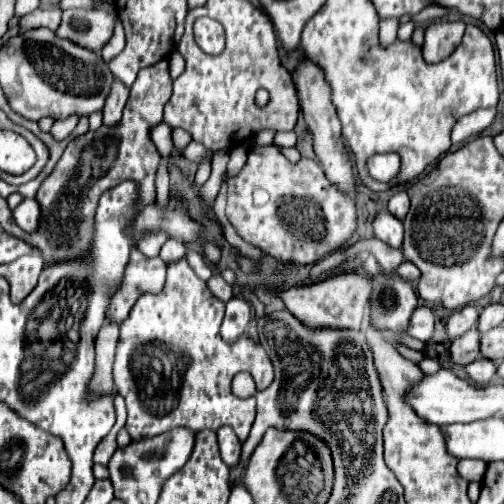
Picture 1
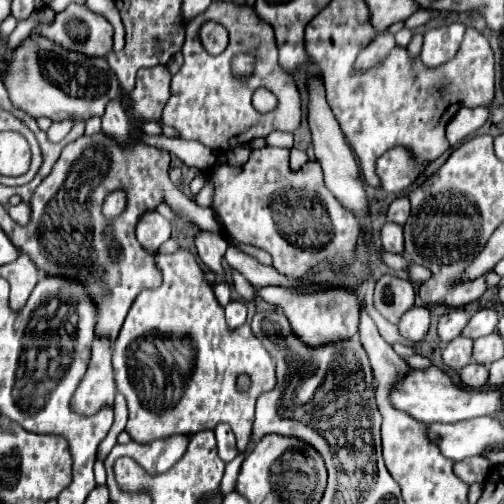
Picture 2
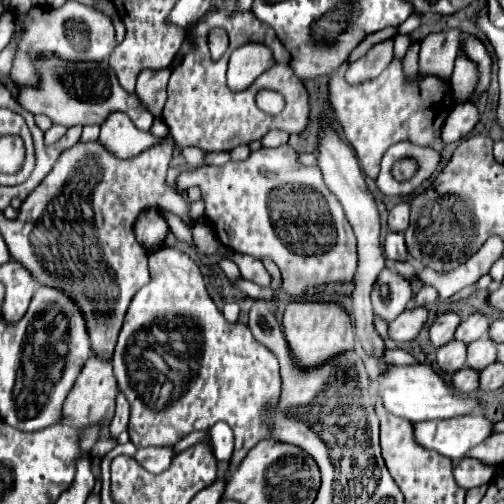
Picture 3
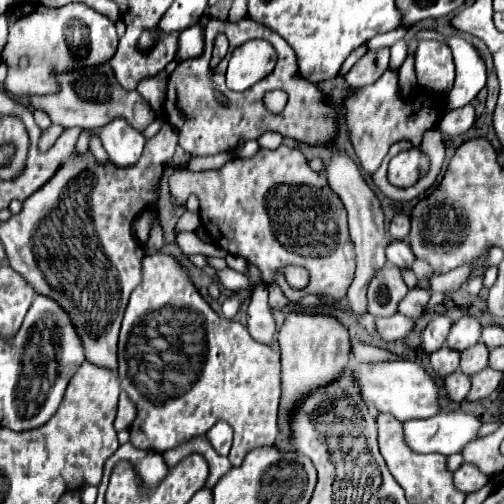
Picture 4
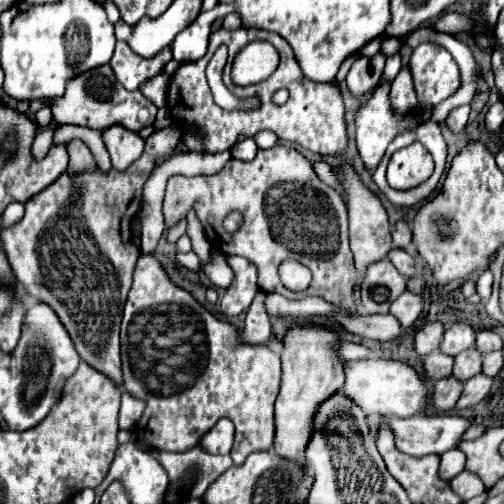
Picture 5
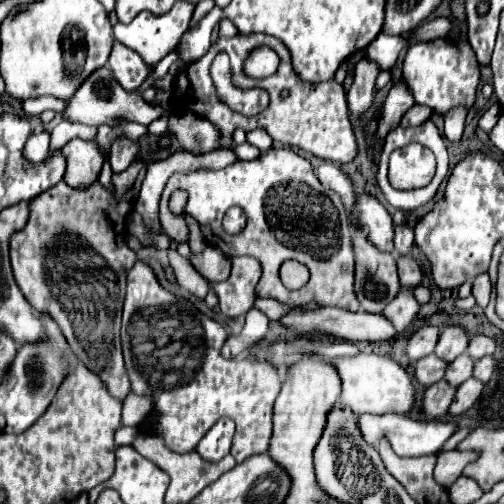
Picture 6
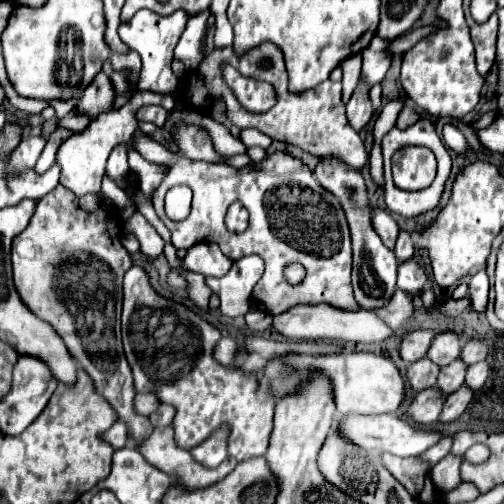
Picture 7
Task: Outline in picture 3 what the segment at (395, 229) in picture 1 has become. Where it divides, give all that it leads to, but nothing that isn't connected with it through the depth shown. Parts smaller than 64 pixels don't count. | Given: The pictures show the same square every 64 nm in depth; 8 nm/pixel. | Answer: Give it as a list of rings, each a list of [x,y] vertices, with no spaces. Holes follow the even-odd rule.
[[[390,232],[386,236],[386,242],[384,242],[384,252],[386,252],[386,258],[388,260],[406,260],[408,258],[408,250],[406,250],[406,244],[404,244],[404,236],[402,234],[396,234],[396,232]]]

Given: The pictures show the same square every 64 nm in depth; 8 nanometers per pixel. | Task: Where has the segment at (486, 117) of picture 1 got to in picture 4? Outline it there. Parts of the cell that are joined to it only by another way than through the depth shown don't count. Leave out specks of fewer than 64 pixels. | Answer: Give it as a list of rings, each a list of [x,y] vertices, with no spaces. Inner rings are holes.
[[[468,104],[464,108],[458,108],[458,110],[448,112],[440,120],[438,130],[442,132],[444,138],[454,138],[454,136],[462,136],[472,124],[474,124],[474,108]]]

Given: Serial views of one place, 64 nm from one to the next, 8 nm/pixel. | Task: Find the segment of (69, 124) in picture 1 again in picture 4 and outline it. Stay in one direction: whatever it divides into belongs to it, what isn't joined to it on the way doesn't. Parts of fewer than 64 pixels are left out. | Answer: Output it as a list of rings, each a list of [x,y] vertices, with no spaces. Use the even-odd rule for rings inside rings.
[[[52,124],[48,130],[44,130],[42,136],[40,136],[40,140],[38,140],[40,152],[46,152],[46,150],[58,140],[58,136],[62,134],[62,130],[64,130],[64,128],[60,128],[60,126],[56,126],[56,124]]]

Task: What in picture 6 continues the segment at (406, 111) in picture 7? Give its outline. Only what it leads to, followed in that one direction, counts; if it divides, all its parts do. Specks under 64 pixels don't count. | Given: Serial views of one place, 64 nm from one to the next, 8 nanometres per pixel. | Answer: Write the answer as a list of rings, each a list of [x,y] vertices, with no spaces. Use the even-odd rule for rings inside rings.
[[[414,104],[414,106],[402,116],[400,126],[404,126],[404,128],[408,128],[408,126],[418,126],[418,124],[422,124],[426,118],[430,118],[430,114],[432,114],[430,108],[420,106],[420,104]]]

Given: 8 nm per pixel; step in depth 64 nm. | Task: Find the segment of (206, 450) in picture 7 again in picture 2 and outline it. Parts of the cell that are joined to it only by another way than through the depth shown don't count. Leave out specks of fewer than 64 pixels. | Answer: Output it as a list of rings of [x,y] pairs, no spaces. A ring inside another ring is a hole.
[[[218,424],[214,428],[214,434],[216,434],[216,448],[218,448],[218,456],[224,460],[224,462],[230,462],[236,458],[238,450],[236,450],[236,438],[232,434],[232,430],[228,428],[228,424]]]

